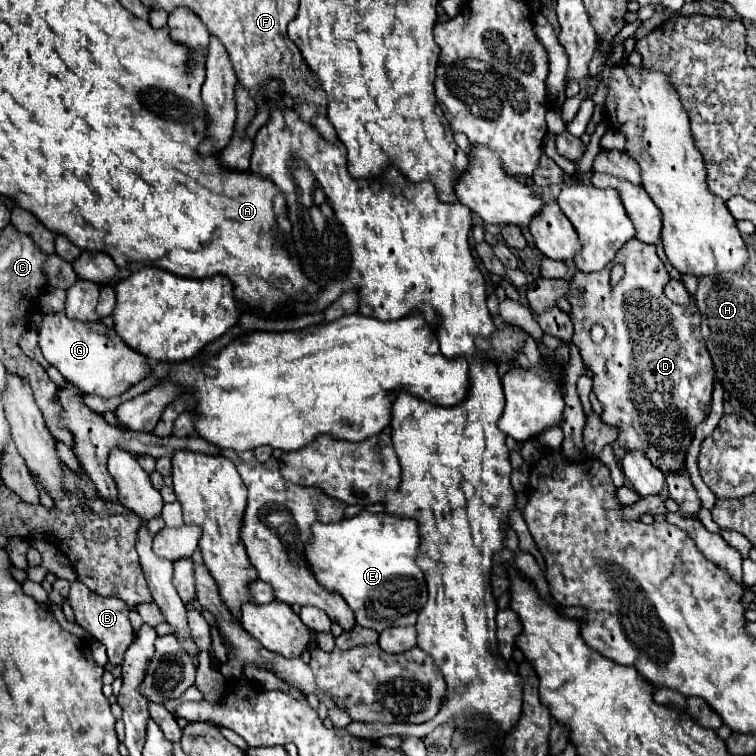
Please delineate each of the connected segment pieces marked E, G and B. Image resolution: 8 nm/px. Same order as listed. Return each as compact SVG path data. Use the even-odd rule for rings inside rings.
M361 512L337 524L315 522L313 542L305 548L305 560L319 584L339 594L363 628L383 632L393 626L413 626L427 600L427 586L415 562L419 530L411 518Z
M63 312L47 314L39 328L39 348L47 362L55 366L67 382L75 384L85 394L97 394L111 398L123 394L133 384L141 382L149 374L149 362L139 352L131 350L113 328L99 322L69 320Z
M81 582L71 584L71 592L69 592L67 600L75 612L75 622L107 648L107 656L109 656L111 664L121 664L123 654L131 646L133 634L135 634L131 628L131 622L129 622L129 606L125 606L125 602L121 602L119 598L101 598L101 596L93 594Z

